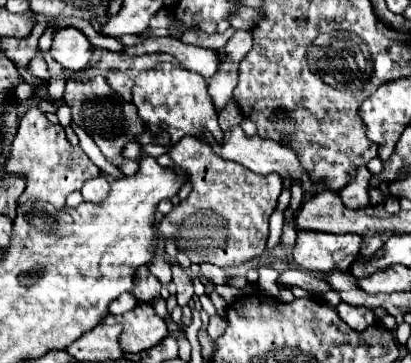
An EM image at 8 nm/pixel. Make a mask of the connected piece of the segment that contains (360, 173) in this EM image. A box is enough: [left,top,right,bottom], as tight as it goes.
[338,165,370,209]

